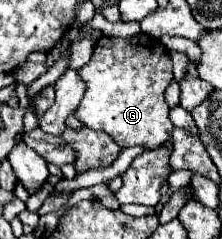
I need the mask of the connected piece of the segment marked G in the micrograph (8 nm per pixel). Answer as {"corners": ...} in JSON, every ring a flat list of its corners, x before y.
{"corners":[[134,34,130,38,102,36,96,42,90,62,80,70,80,76,86,82,86,94,84,94,76,114,84,126,110,134,116,142,120,142,122,148,136,146,136,144,156,148,156,146,162,146,166,140,170,140,174,126,168,118,170,108,164,102,164,90,172,82,172,60,160,40,150,38,146,34]]}

